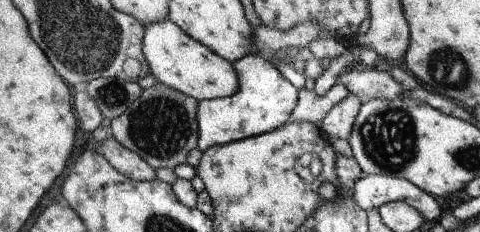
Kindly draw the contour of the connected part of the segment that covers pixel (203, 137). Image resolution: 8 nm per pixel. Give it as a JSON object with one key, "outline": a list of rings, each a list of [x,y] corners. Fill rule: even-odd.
{"outline":[[[256,54],[245,56],[234,62],[233,68],[239,78],[239,90],[233,96],[199,101],[198,147],[201,152],[271,132],[285,125],[297,106],[301,89],[295,88],[267,58]]]}

